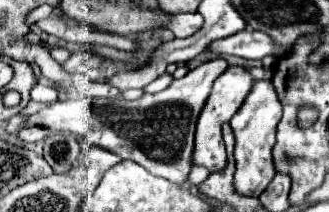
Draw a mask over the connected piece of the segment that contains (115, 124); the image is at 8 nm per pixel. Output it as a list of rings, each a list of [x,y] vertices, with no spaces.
[[[215,57],[191,69],[183,79],[175,79],[165,91],[143,95],[135,101],[123,99],[65,99],[57,101],[27,119],[27,125],[43,125],[53,131],[69,131],[85,137],[89,143],[99,145],[121,159],[131,159],[145,167],[149,173],[169,179],[173,183],[189,183],[193,167],[193,149],[189,143],[189,123],[195,123],[201,107],[207,100],[213,82],[227,71],[227,61]]]

